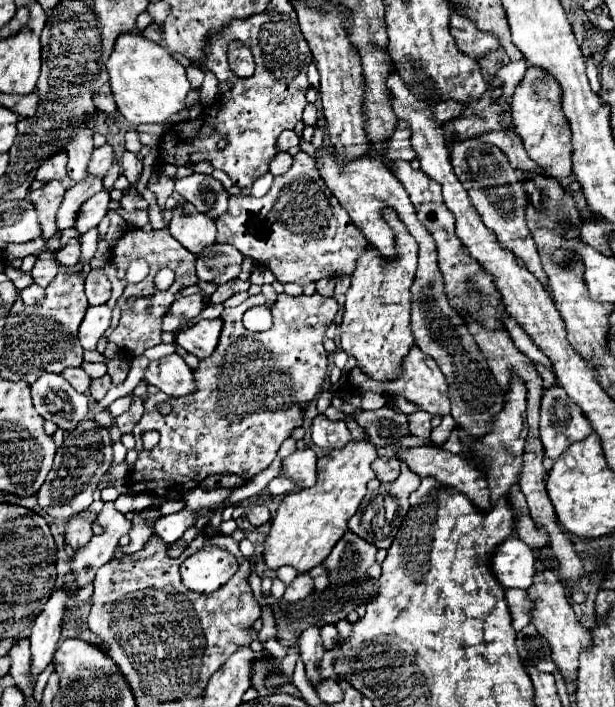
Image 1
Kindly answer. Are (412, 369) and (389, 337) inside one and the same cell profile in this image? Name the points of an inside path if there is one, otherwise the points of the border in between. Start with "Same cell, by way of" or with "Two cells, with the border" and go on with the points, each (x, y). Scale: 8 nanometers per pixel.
Two cells, with the border (357, 367), (361, 369), (363, 374), (367, 374), (373, 380), (381, 382), (396, 380), (402, 376), (403, 360), (414, 345)

